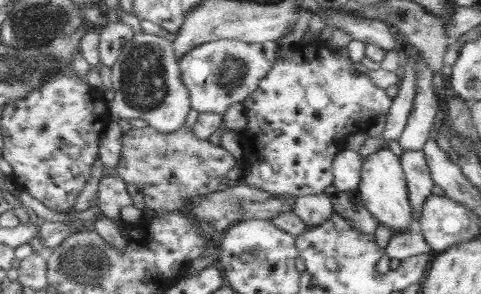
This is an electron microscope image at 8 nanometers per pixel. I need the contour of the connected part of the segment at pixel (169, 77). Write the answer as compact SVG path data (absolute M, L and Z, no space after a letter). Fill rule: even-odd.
M141 31L125 46L112 70L116 96L107 104L113 120L143 119L164 134L174 134L186 128L189 112L194 109L192 95L184 84L175 41Z

